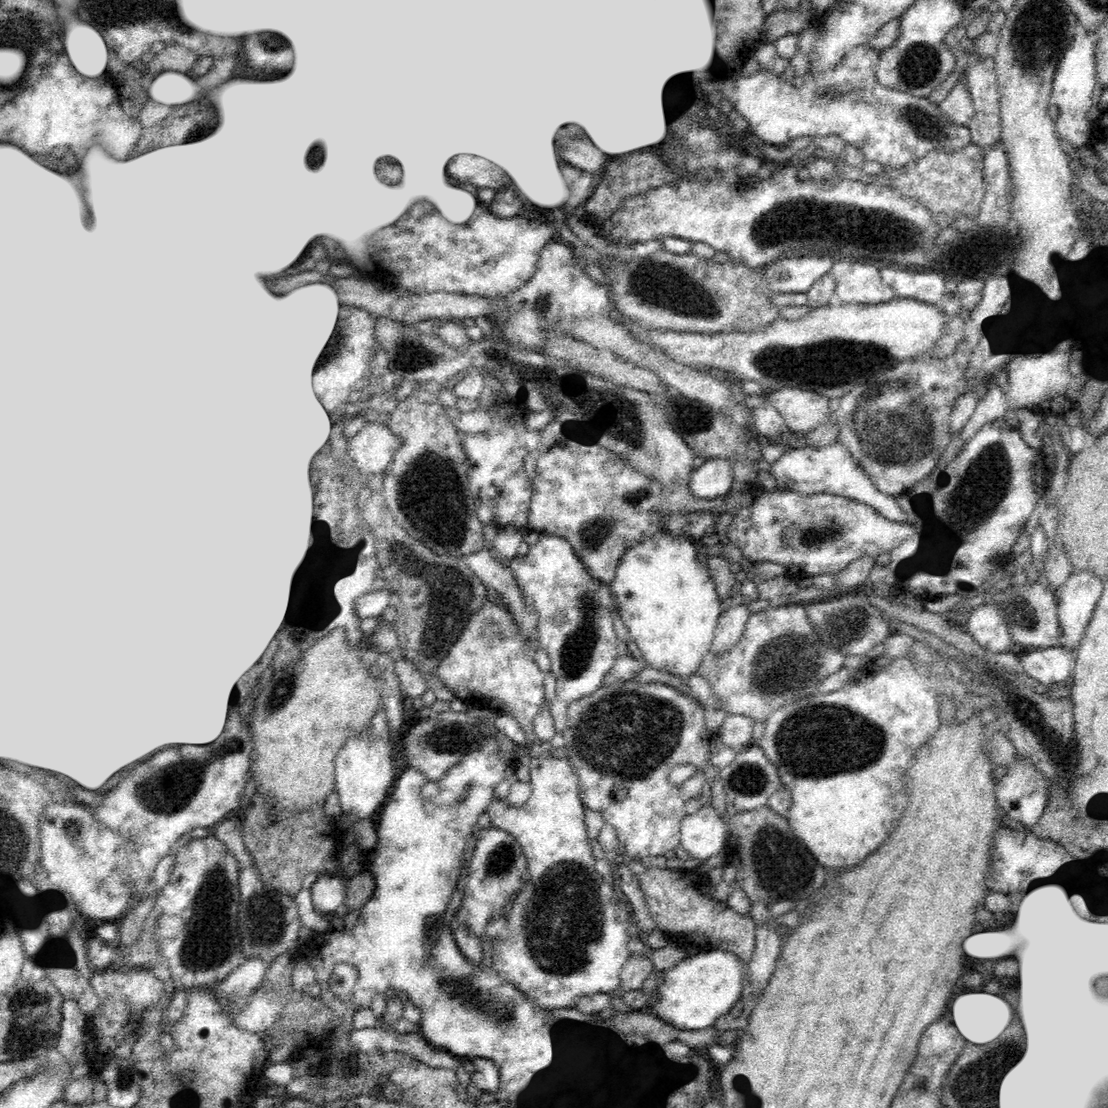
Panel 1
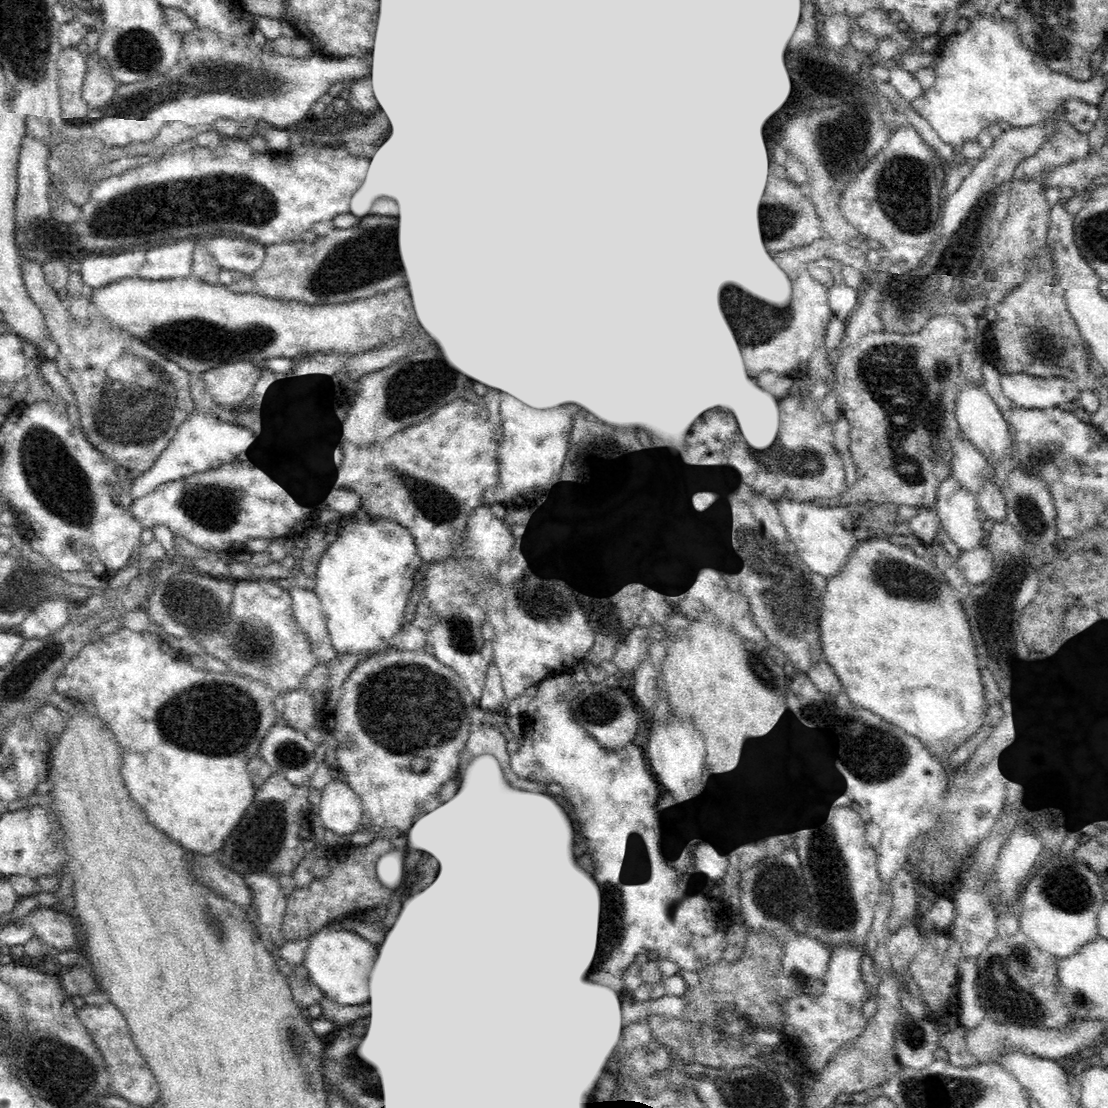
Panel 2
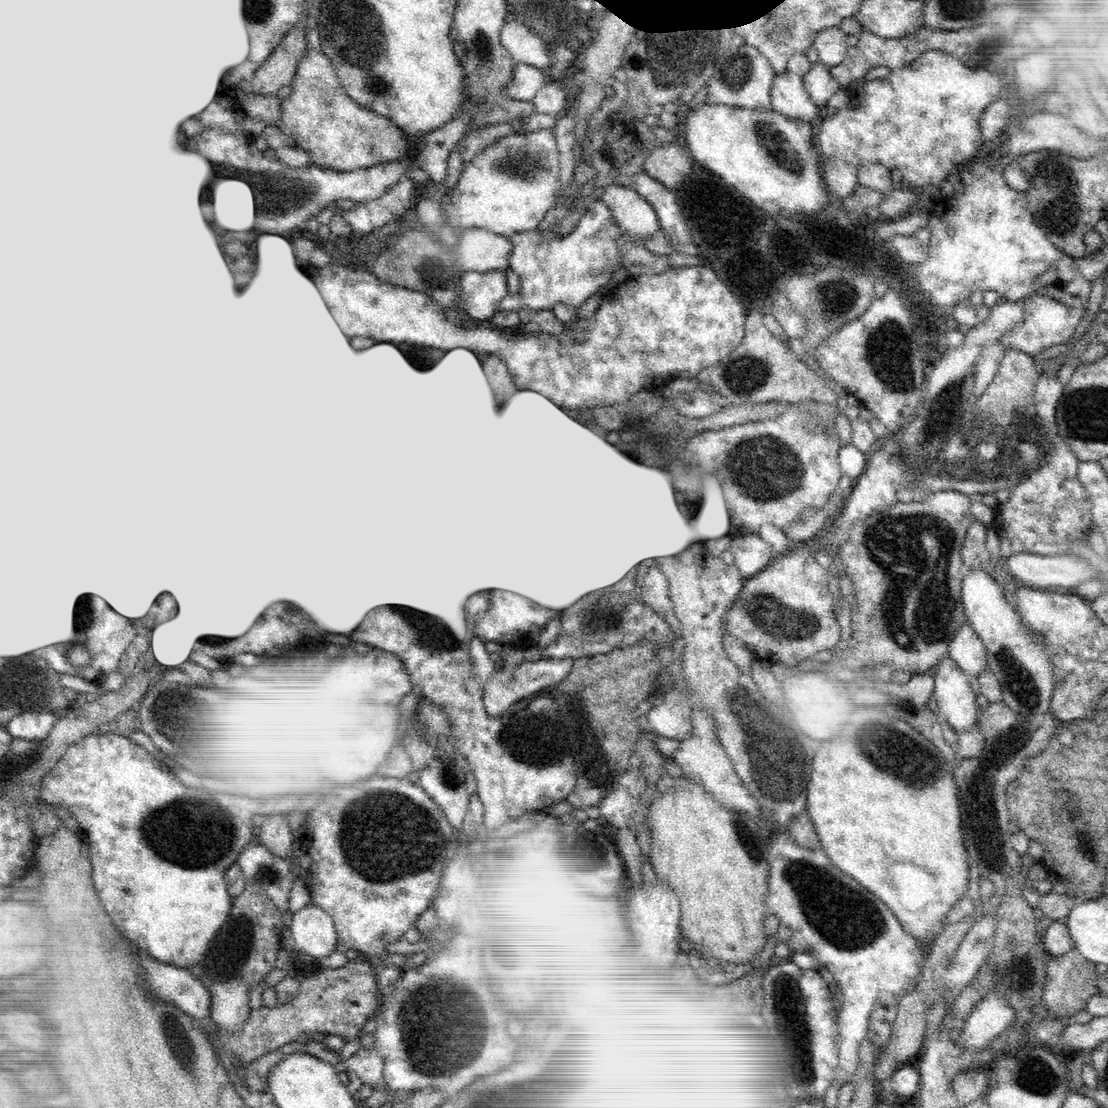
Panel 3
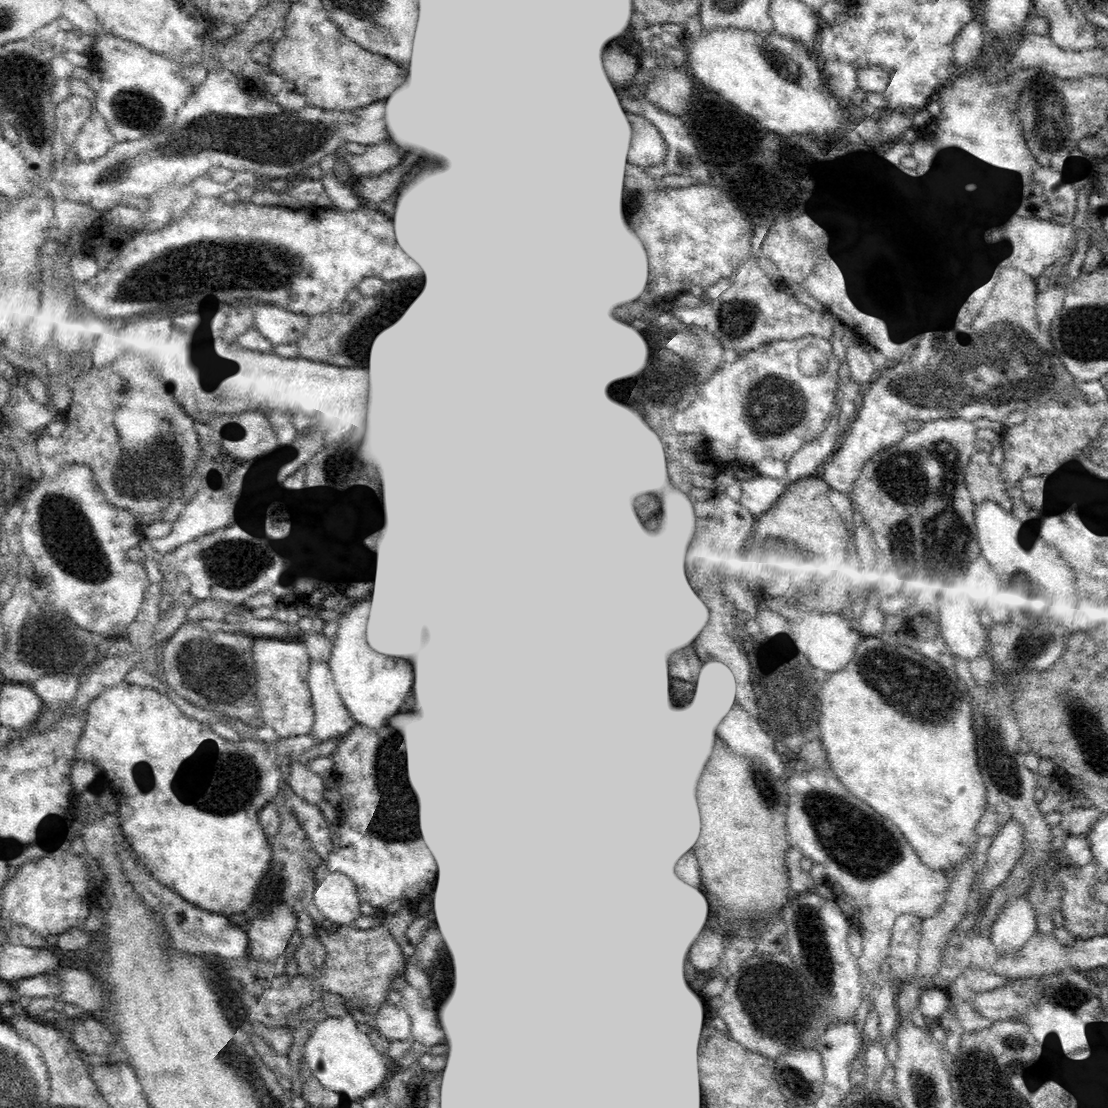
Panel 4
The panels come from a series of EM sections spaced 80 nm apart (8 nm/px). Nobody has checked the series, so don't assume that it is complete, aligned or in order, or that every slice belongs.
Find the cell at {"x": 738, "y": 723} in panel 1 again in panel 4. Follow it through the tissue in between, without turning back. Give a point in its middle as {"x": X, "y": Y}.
{"x": 303, "y": 783}

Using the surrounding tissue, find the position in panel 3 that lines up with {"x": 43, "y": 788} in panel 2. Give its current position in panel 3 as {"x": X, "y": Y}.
{"x": 17, "y": 888}

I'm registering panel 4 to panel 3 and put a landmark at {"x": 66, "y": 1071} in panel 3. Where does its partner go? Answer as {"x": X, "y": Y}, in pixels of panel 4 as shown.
{"x": 114, "y": 1027}

